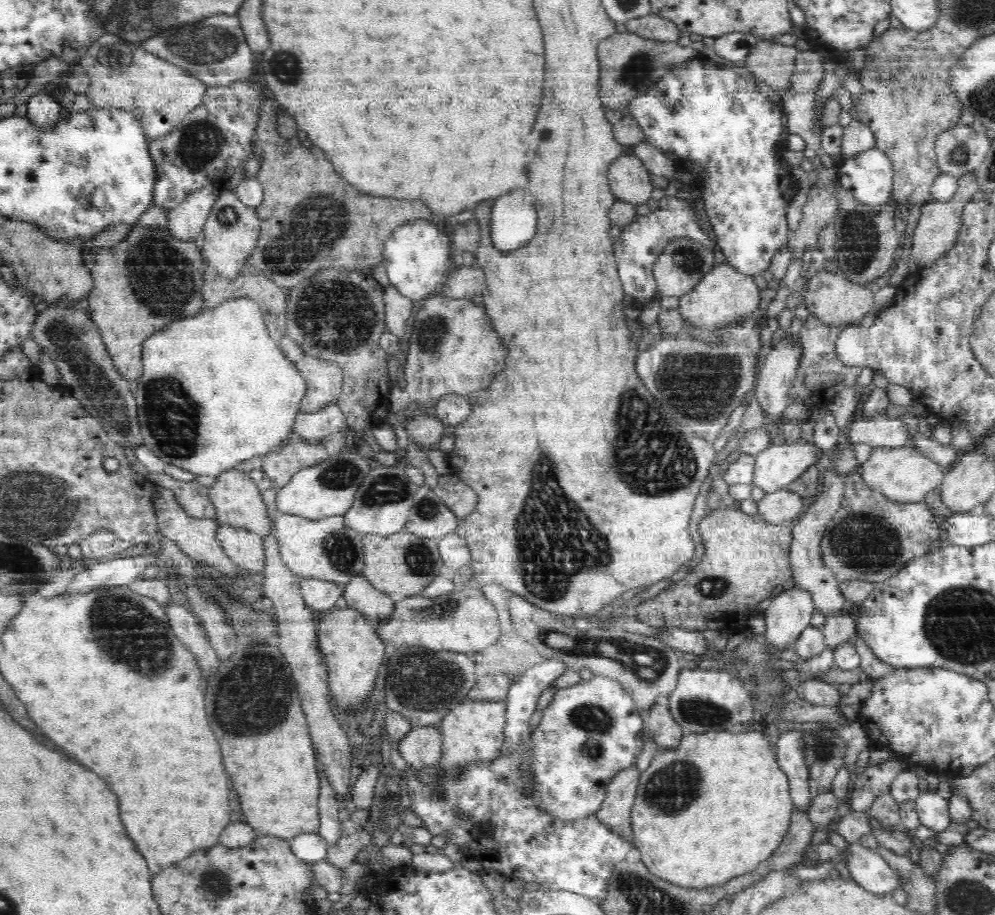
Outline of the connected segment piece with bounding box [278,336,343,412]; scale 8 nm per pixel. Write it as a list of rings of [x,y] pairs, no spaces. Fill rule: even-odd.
[[[288,336],[278,340],[286,358],[296,364],[306,380],[307,392],[300,404],[304,412],[316,412],[327,404],[336,402],[342,392],[343,374],[337,363],[306,356],[298,343]]]

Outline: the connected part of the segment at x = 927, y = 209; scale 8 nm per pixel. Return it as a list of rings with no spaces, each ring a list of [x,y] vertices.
[[[974,171],[960,176],[958,190],[950,200],[931,200],[922,205],[921,215],[916,228],[913,231],[912,240],[911,259],[918,268],[934,265],[940,257],[951,250],[956,238],[958,238],[958,234],[960,234],[964,206],[972,201],[972,196],[979,190],[979,184],[975,176],[976,173],[974,173]]]

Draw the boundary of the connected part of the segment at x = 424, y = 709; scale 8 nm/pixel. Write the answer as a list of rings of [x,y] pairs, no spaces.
[[[400,645],[400,650],[392,650],[392,654],[388,656],[385,696],[387,708],[409,720],[412,729],[420,726],[440,729],[442,719],[458,704],[468,699],[468,692],[472,690],[478,678],[477,665],[470,658],[470,654],[463,652],[434,650],[424,645]]]

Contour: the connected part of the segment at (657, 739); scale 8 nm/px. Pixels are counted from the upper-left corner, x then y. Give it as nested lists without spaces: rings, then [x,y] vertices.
[[[666,701],[652,704],[645,713],[648,732],[660,750],[674,749],[681,744],[684,736],[681,725],[674,720]]]

